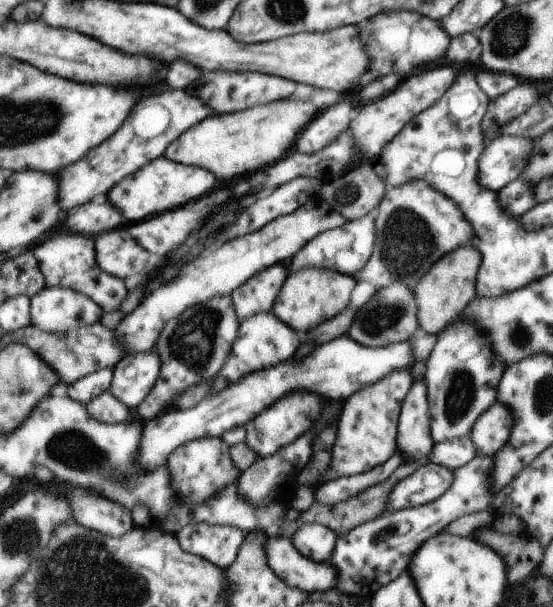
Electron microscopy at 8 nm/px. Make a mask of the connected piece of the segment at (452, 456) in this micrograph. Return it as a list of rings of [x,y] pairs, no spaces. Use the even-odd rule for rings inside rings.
[[[464,436],[434,443],[429,461],[456,471],[460,466],[466,466],[477,453],[473,441],[468,436]]]

